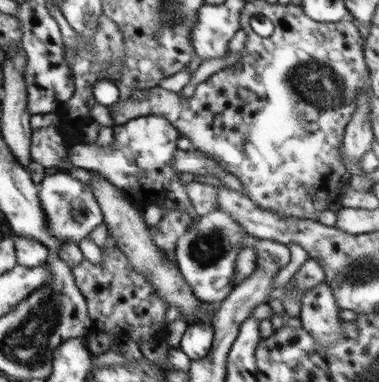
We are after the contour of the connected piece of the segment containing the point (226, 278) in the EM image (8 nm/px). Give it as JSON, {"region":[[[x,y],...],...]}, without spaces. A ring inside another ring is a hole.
{"region":[[[215,209],[205,215],[193,218],[190,230],[181,236],[176,244],[176,257],[179,270],[191,286],[195,295],[204,302],[221,302],[239,283],[235,273],[235,261],[244,247],[246,232],[239,221],[233,219],[229,212]]]}

